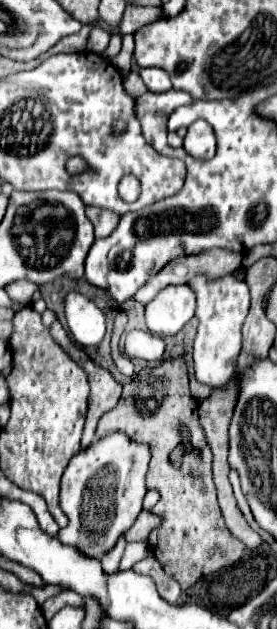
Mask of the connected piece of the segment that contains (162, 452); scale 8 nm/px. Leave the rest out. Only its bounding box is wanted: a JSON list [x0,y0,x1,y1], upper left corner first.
[97,364,245,590]

